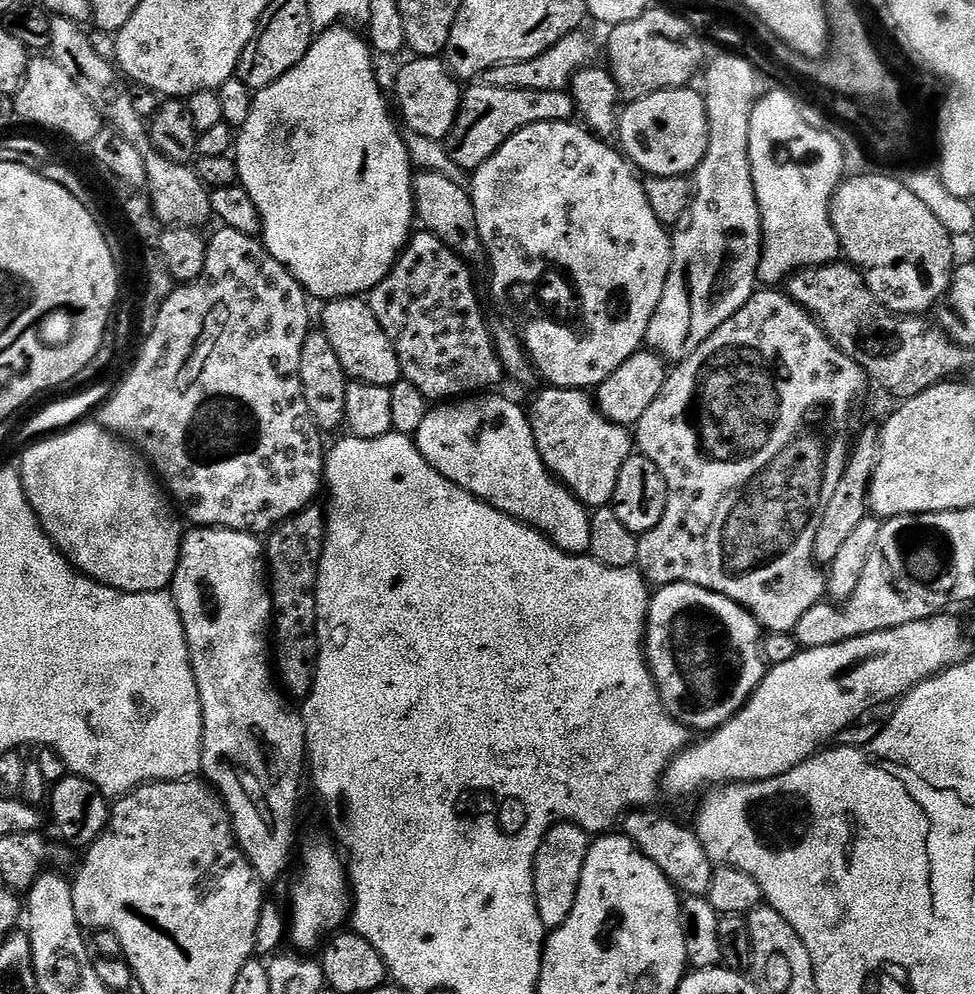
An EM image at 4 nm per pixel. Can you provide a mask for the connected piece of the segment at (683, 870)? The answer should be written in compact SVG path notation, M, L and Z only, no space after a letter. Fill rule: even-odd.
M643 808L631 811L625 815L622 825L623 835L633 840L640 852L646 854L648 858L664 874L683 895L703 896L708 893L714 865L705 848L702 846L699 836L693 829L684 828L682 825L660 816L651 809Z

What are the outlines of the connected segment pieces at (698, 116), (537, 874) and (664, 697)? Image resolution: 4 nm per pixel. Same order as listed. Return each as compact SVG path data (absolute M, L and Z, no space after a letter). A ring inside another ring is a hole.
M689 86L655 92L631 101L619 113L619 147L641 173L648 176L687 177L695 173L704 161L708 149L708 115L703 95L694 89Z
M561 822L554 824L544 835L542 846L536 855L532 867L532 886L536 895L538 914L542 918L545 929L560 928L570 918L570 910L574 910L574 898L578 894L578 882L582 878L582 866L586 862L589 833L577 824Z
M666 584L655 589L648 605L648 622L646 625L646 659L648 666L652 670L652 679L656 681L656 689L660 692L660 701L664 704L664 709L679 724L684 725L689 730L697 728L700 734L707 733L709 730L721 728L727 720L732 719L740 713L748 699L756 693L758 687L766 675L766 648L762 643L762 629L755 616L748 609L743 608L738 602L726 598L717 592L706 590L702 586L693 584Z

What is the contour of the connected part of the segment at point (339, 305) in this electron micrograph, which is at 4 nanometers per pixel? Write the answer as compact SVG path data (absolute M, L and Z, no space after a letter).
M345 296L343 300L327 301L323 308L324 337L330 342L330 346L334 346L334 354L338 354L338 360L353 381L392 388L402 380L398 354L390 338L386 338L378 318L374 318L367 299Z

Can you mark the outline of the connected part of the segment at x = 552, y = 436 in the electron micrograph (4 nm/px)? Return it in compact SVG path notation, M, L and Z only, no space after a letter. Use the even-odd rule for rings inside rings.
M551 386L545 389L530 408L532 433L544 465L589 509L611 505L618 474L634 454L633 433L625 425L607 420L587 391Z

